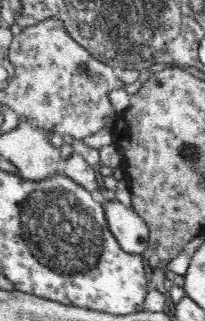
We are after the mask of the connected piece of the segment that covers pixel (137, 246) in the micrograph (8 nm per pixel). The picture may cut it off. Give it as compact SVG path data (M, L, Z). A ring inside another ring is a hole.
M110 201L103 204L105 217L111 232L120 247L129 254L142 254L150 236L147 224L132 208L121 202Z

